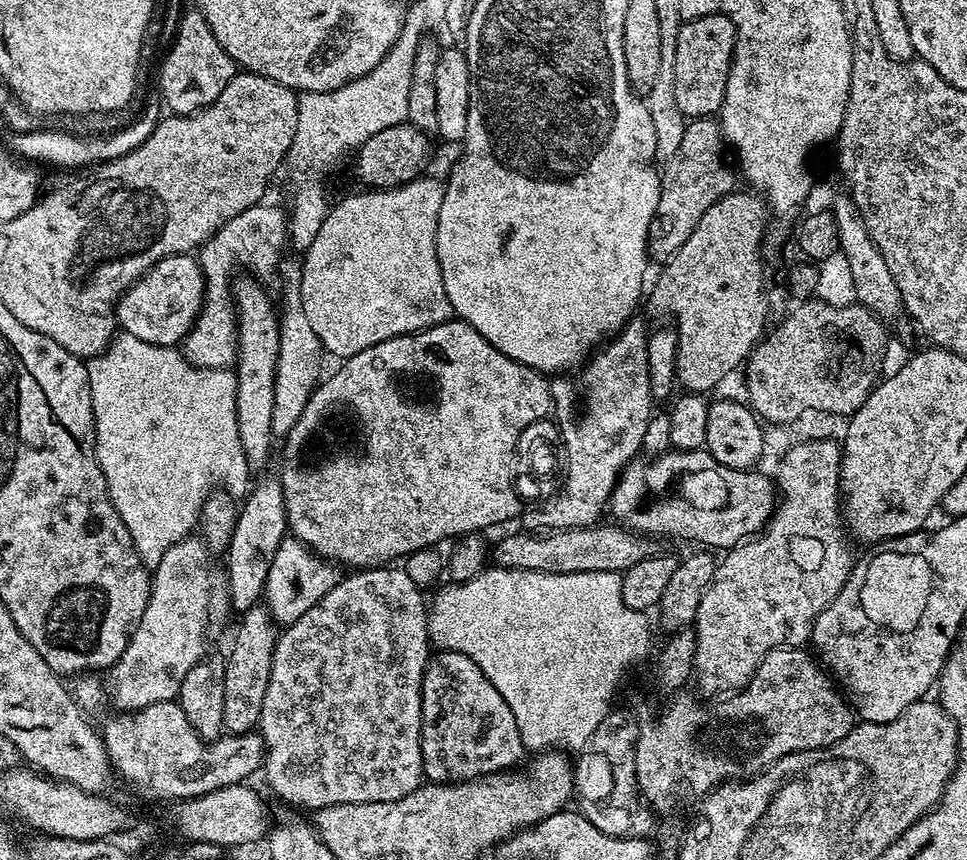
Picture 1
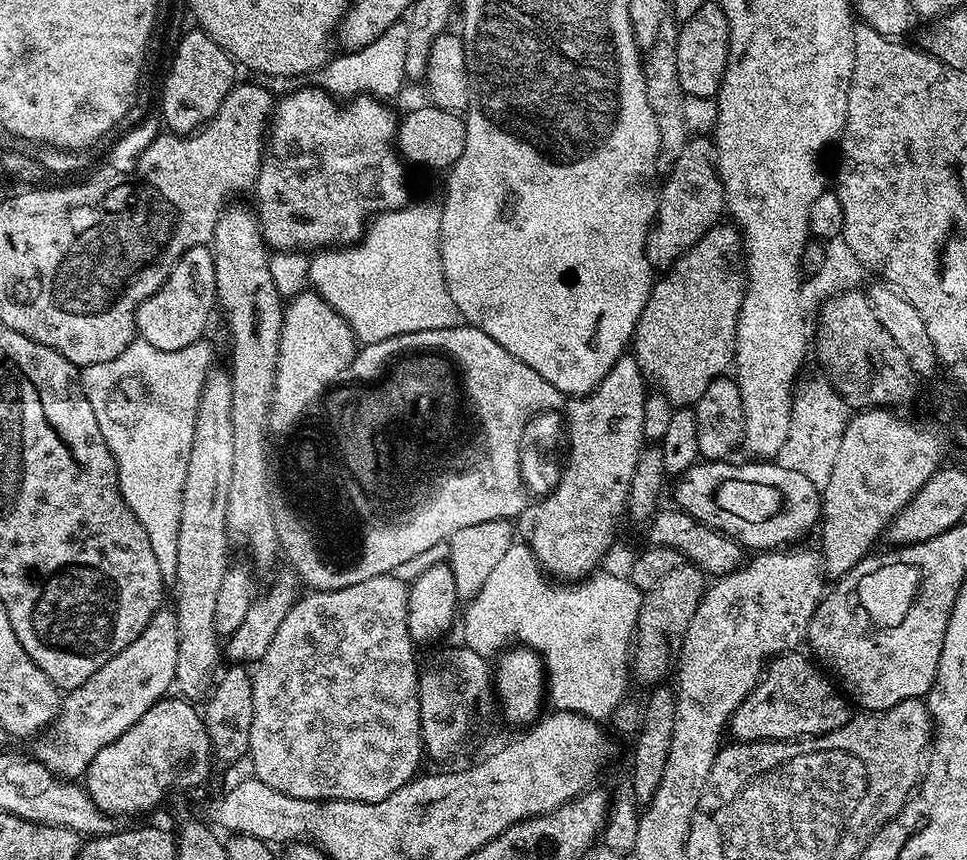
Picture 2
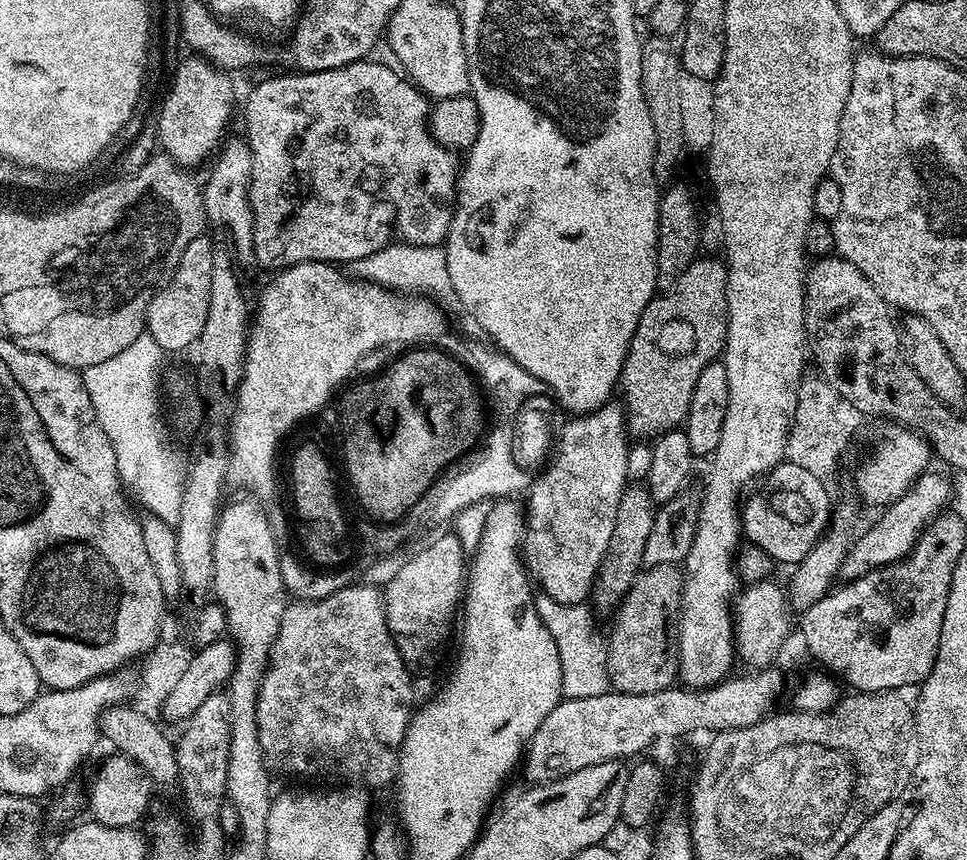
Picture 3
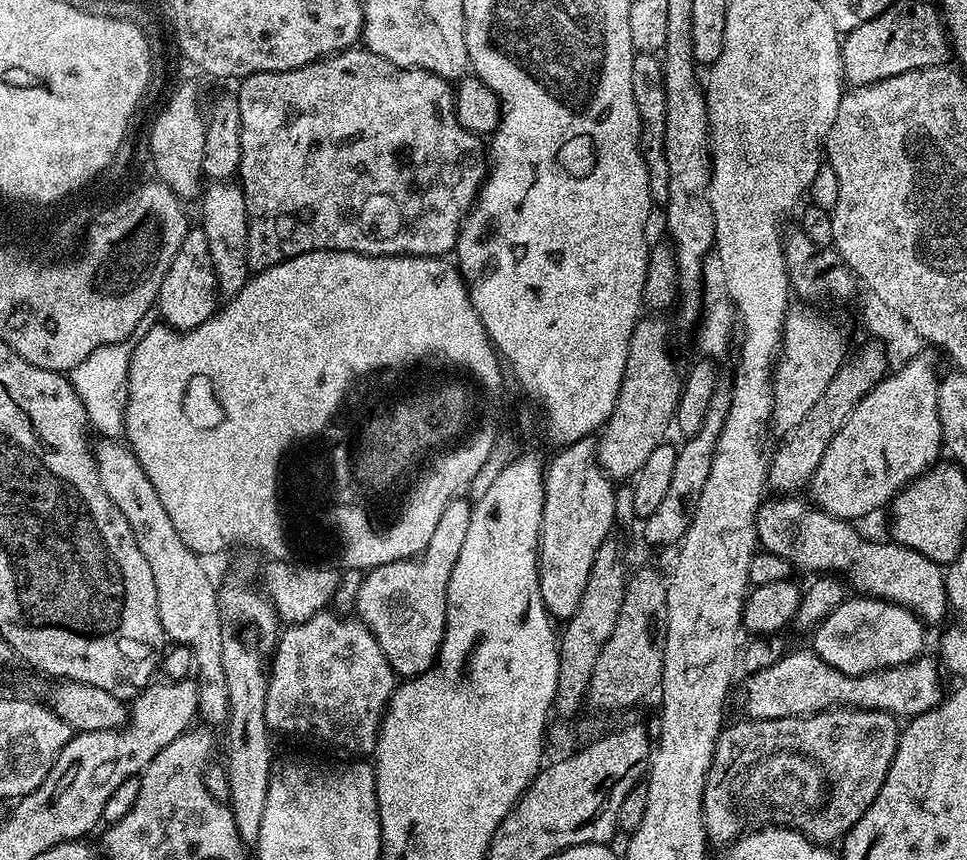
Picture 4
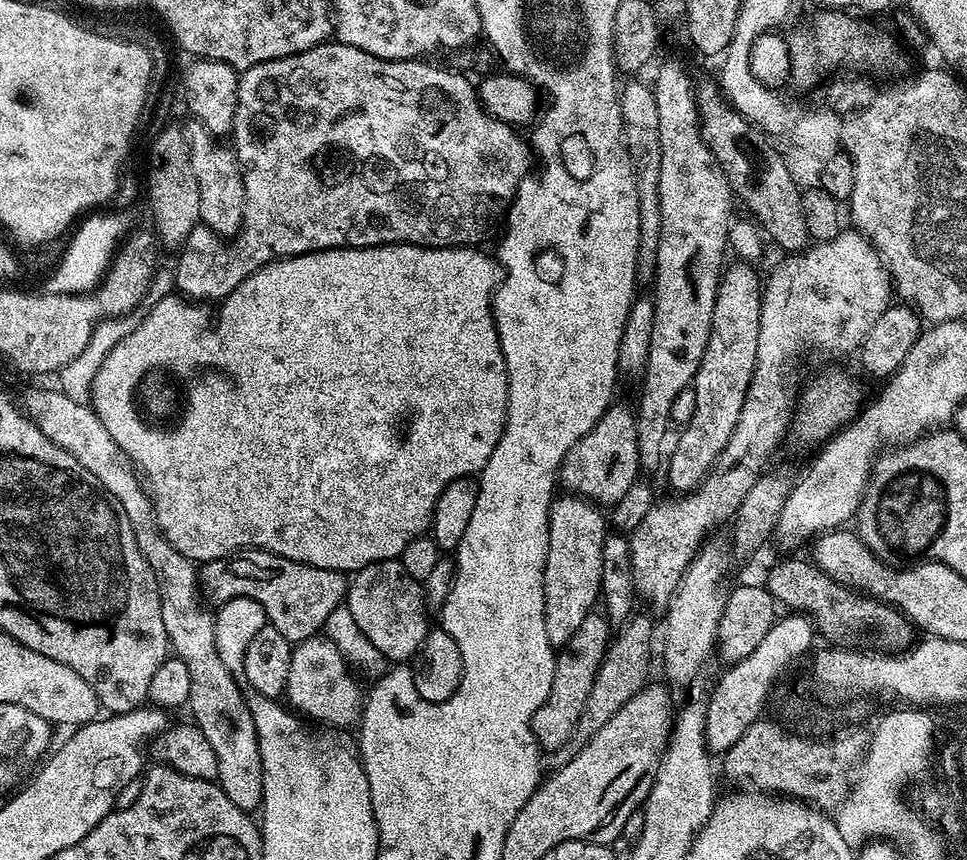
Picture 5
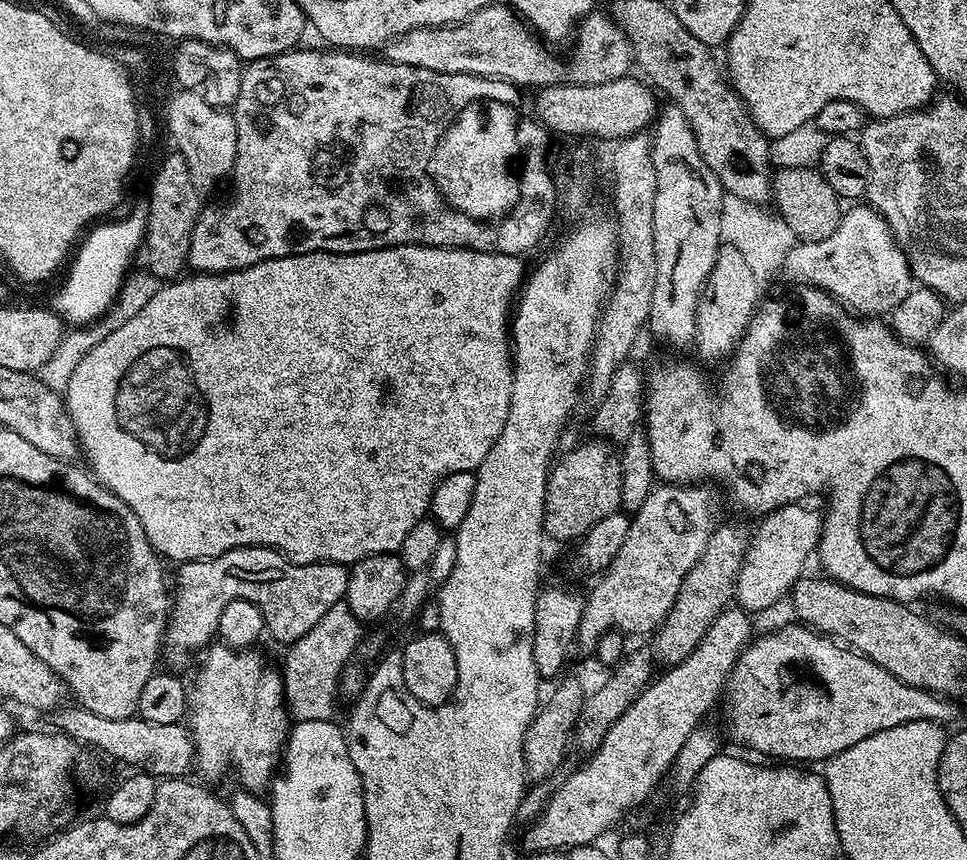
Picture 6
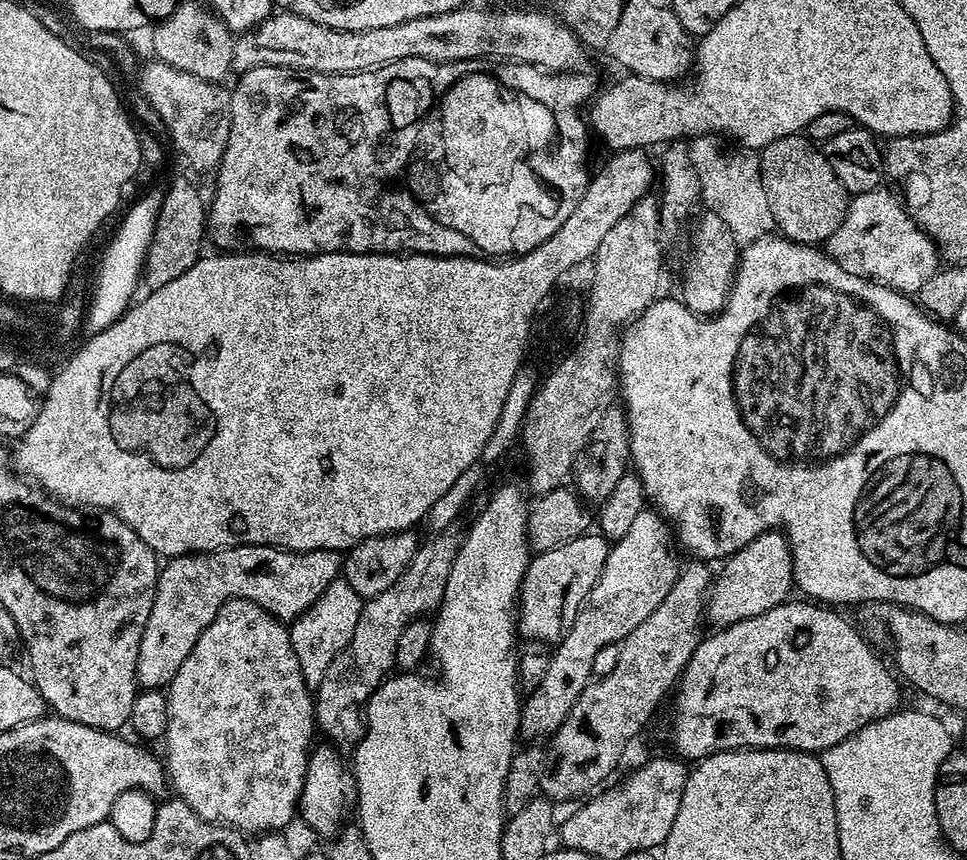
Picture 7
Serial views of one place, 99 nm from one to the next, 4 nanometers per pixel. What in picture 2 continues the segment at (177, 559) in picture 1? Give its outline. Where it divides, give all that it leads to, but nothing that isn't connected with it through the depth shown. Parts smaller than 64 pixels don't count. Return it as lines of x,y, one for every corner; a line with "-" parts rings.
164,606
152,615
146,630
142,630
142,634
134,638
134,642
130,642
126,650
114,654
114,658
110,658
110,662
106,662
102,670
90,674
90,678
86,678
82,686
71,689
61,699
60,711
57,712
55,720
52,721
46,734
35,741
37,742
36,752
34,751
35,760
65,780
75,781
83,777
88,771
90,762
94,762
94,754
98,754
102,746
110,746
114,738
126,734
126,730
130,730
130,726
134,726
134,722
138,722
138,718
142,718
142,714
146,714
150,706
154,706
169,695
168,687
170,689
173,687
177,666
178,622
175,611
171,607

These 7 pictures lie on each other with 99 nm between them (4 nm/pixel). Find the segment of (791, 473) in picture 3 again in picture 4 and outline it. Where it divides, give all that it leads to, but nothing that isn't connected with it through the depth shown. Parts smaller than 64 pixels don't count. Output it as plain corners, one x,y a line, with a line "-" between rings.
780,494
775,498
776,500
771,500
771,498
765,499
761,503
760,508
756,512
756,539
758,541
759,547
765,552
773,552
778,554
778,558
786,558
786,562
790,562
793,569
800,570
800,568
805,568
806,571
812,572
811,574
845,574
848,572
847,579
850,581
852,579
852,584
860,592
865,592
868,596
877,596
880,600
889,600
889,605
899,606
901,609
907,610
920,617
921,621
925,625
931,626
931,624
936,624
944,615
949,615
950,605
948,603
948,591
944,585
946,579
946,572
941,565
937,564
935,560
926,558
918,550
913,548
907,548
901,544
895,542
887,542
888,544
879,544
876,540
867,540
862,533
856,529
857,525
855,523
849,522
847,520
839,520
837,516
832,516
829,512
824,512
821,508
813,506
807,499
799,500
800,496
796,494

